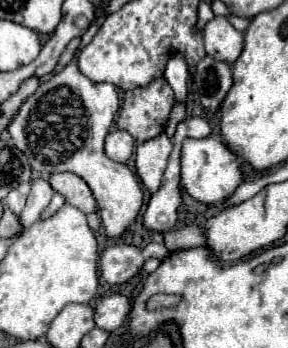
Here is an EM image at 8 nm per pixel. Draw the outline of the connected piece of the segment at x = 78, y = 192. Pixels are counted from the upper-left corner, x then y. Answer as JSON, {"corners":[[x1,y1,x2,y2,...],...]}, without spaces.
{"corners":[[63,172,63,174,53,174,51,176,51,186,55,192,59,192,67,204,79,208,81,212,89,214,97,210,97,200,93,198,93,192,89,190,87,182,79,178,77,174]]}

